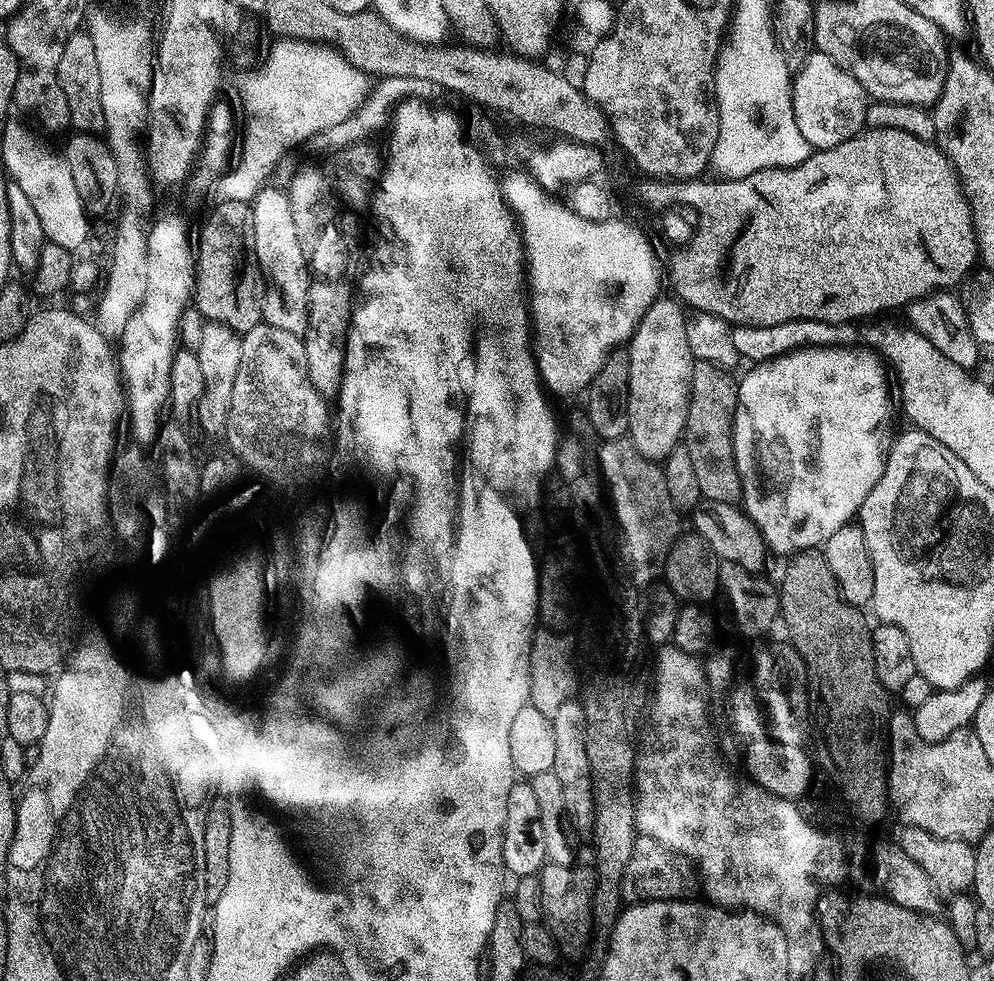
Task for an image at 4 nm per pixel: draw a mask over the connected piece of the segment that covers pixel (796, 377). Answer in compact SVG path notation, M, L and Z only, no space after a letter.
M833 346L831 348L799 348L797 352L787 352L784 356L775 356L772 360L765 360L757 363L744 377L739 377L738 387L736 390L736 413L732 419L732 445L734 446L734 462L738 468L738 478L740 479L740 499L739 503L742 505L742 511L745 516L751 520L757 532L760 533L761 540L769 549L772 548L778 555L784 556L783 558L792 558L797 555L801 550L816 550L823 546L824 543L830 538L830 534L834 534L834 530L842 530L844 524L849 523L859 513L862 502L866 502L866 494L870 494L870 490L874 488L874 482L878 482L878 478L882 478L882 470L884 469L884 458L890 447L890 435L888 436L888 427L892 424L892 404L894 408L894 400L888 397L888 384L890 388L890 380L886 375L886 368L883 363L878 359L877 353L872 350L863 352L862 349L856 348L857 346Z

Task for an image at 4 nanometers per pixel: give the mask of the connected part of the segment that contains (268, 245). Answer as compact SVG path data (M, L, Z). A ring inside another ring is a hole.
M265 186L250 201L254 214L254 250L264 274L263 323L282 330L303 333L307 324L309 257L299 240L298 227L291 218L290 202L283 187Z

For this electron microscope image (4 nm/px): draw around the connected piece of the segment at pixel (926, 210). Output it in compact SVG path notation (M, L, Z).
M868 128L838 146L813 151L806 162L798 162L793 168L767 168L758 170L746 178L725 180L708 178L708 212L704 212L704 252L708 256L736 256L736 264L676 264L676 281L671 291L679 296L708 296L708 300L692 300L687 307L696 312L709 312L726 323L742 328L778 326L791 320L817 320L827 324L857 322L863 316L875 312L888 312L891 308L903 309L923 296L934 292L956 290L960 283L973 275L978 264L978 239L972 220L973 205L970 203L960 176L944 153L935 143L914 138L906 130L882 130Z

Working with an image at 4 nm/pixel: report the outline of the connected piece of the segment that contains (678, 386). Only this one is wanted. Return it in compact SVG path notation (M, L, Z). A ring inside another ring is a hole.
M657 298L650 307L642 314L640 321L636 323L636 328L632 332L631 340L627 341L626 351L628 354L628 436L632 441L632 445L636 447L648 460L657 462L663 461L665 456L670 454L670 450L678 443L681 443L684 435L684 423L686 422L686 410L688 409L688 395L690 394L690 386L692 385L692 365L694 357L690 350L690 342L686 342L686 326L689 317L684 316L685 309L681 307L675 299L664 300L665 298Z

